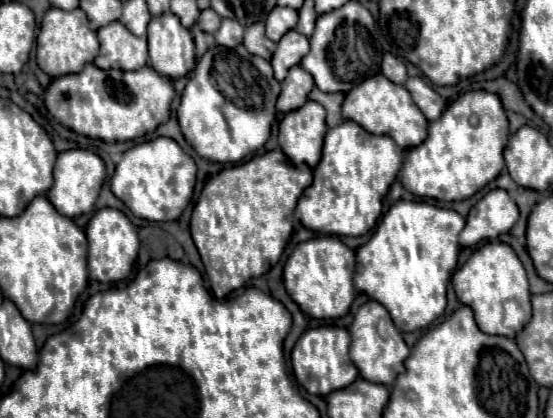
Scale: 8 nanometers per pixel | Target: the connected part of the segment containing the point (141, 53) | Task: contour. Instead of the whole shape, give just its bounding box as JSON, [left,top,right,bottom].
[95,21,147,71]

